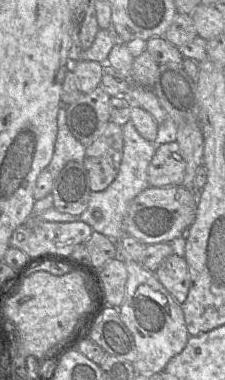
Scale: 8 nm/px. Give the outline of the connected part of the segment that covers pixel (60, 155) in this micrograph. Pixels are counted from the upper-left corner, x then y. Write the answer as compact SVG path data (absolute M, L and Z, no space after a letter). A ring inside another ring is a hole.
M61 105L57 116L57 137L52 159L46 168L55 179L69 161L84 162L86 146L71 133L66 119L66 106Z

